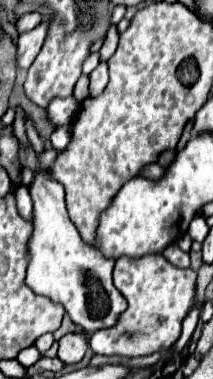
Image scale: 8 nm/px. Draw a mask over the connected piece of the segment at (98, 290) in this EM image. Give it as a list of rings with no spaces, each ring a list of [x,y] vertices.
[[[48,150],[38,154],[38,170],[30,184],[30,196],[34,204],[32,212],[32,236],[28,242],[28,276],[26,284],[32,292],[48,296],[54,302],[60,302],[74,324],[78,324],[86,334],[92,334],[100,328],[116,324],[116,316],[124,312],[126,300],[112,284],[114,260],[100,256],[96,248],[86,244],[78,234],[76,226],[68,218],[64,204],[64,186],[50,176],[50,166],[54,164],[58,152]]]

